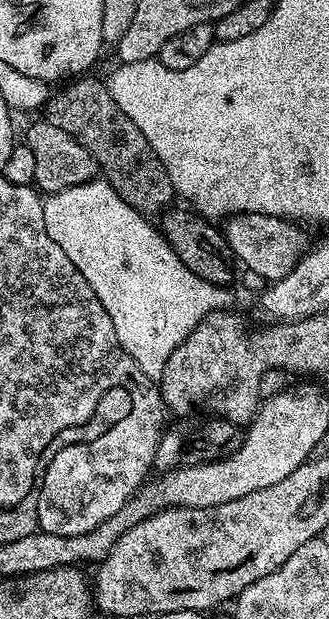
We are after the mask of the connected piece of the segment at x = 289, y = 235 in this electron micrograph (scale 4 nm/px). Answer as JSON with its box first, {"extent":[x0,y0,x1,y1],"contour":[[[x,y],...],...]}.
{"extent":[223,211,311,281],"contour":[[[246,211],[228,216],[223,223],[223,234],[233,251],[234,260],[240,266],[242,263],[247,270],[254,271],[264,281],[282,279],[291,273],[291,269],[295,269],[311,243],[300,229],[302,230],[294,220]]]}

